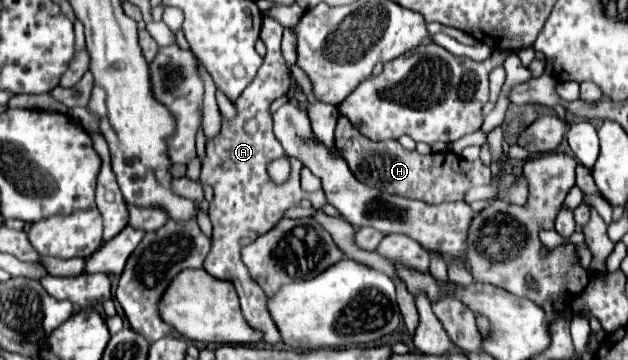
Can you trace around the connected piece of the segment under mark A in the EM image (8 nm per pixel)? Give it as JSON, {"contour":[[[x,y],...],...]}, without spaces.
{"contour":[[[262,19],[262,35],[268,53],[264,57],[264,65],[258,71],[258,77],[244,89],[242,97],[236,101],[236,119],[234,121],[222,121],[222,131],[206,141],[206,159],[202,163],[200,179],[210,183],[214,189],[214,199],[210,203],[210,221],[214,225],[212,229],[212,249],[204,261],[204,269],[216,277],[216,279],[228,279],[234,283],[238,295],[242,313],[246,315],[246,321],[250,325],[264,331],[264,341],[278,343],[280,333],[276,323],[272,321],[268,309],[266,309],[266,295],[254,281],[250,281],[250,275],[246,273],[246,265],[240,261],[240,249],[242,245],[248,245],[254,241],[254,237],[270,231],[282,217],[282,213],[288,207],[294,207],[304,191],[300,189],[300,171],[302,163],[298,159],[290,159],[292,173],[288,183],[274,185],[268,177],[268,163],[272,159],[278,159],[284,155],[284,149],[280,141],[272,133],[272,117],[268,113],[268,107],[274,99],[282,97],[292,87],[290,69],[286,67],[282,53],[280,53],[280,41],[282,41],[284,27],[272,19]]]}

